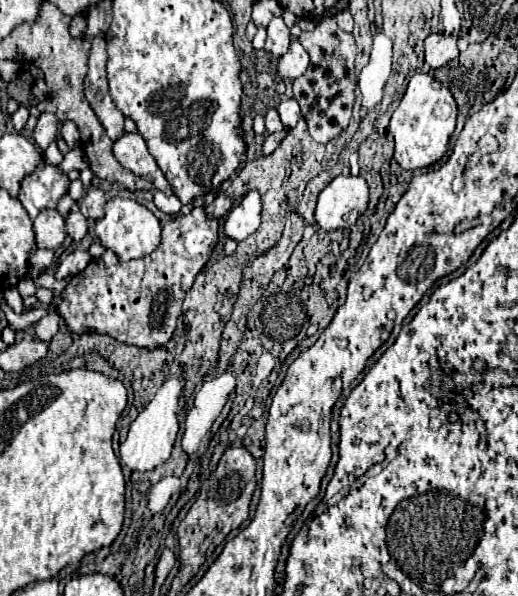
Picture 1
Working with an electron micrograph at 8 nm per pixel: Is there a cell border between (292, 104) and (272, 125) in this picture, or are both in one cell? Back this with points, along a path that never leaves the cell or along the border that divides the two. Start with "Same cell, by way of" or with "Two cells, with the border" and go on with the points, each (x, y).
Two cells, with the border (275, 106), (278, 108), (280, 119), (282, 120), (282, 123), (284, 124), (284, 127), (286, 129)

